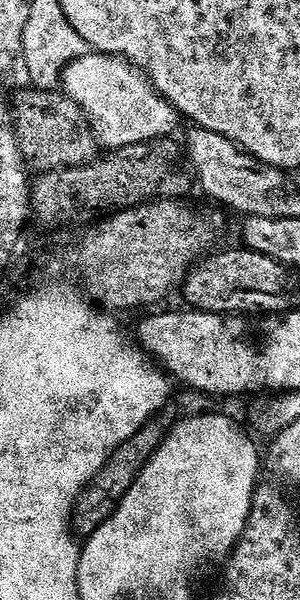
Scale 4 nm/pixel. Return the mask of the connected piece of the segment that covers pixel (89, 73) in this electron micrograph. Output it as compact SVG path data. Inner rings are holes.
M85 52L66 66L59 87L86 109L100 130L110 133L115 147L142 145L161 137L170 137L181 122L176 108L158 95L145 80L144 72L115 54Z

